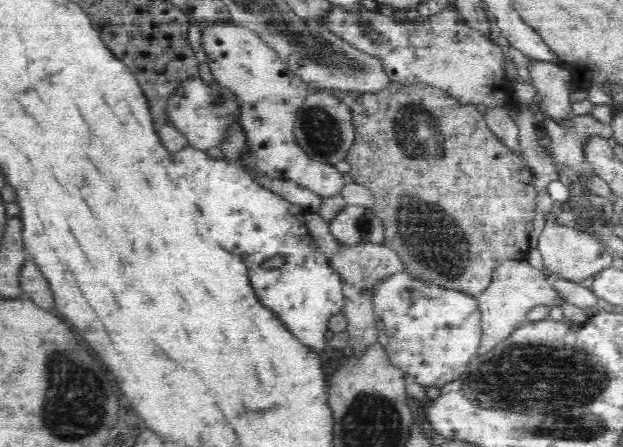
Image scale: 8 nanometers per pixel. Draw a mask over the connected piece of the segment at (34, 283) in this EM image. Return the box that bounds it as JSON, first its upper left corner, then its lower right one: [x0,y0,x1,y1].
[20,255,55,311]

